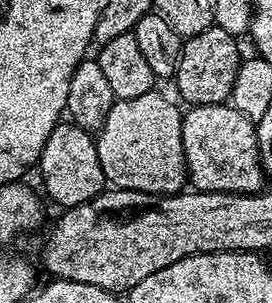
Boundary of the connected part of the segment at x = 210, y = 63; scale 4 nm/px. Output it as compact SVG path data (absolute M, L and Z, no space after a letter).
M216 23L207 31L199 31L199 35L184 38L175 84L178 93L176 96L182 102L185 100L186 106L223 105L232 98L235 75L239 75L243 60L243 52L237 46L237 41L234 34L223 31L223 27Z

